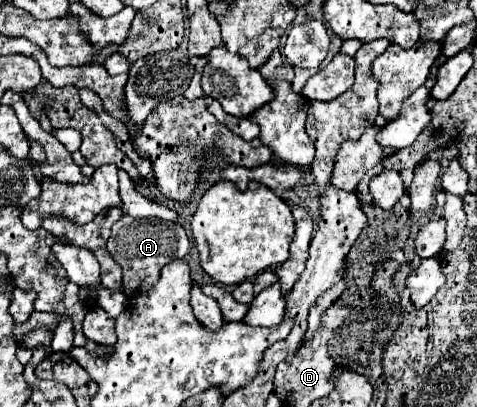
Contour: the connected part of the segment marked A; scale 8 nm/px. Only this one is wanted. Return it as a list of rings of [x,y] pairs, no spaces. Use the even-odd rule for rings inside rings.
[[[122,215],[122,219],[112,227],[108,251],[124,271],[124,289],[136,289],[136,293],[142,293],[156,283],[160,269],[166,263],[170,263],[174,257],[186,257],[186,253],[190,251],[190,241],[186,237],[186,231],[178,223],[168,223],[154,217],[136,219],[130,215]]]

